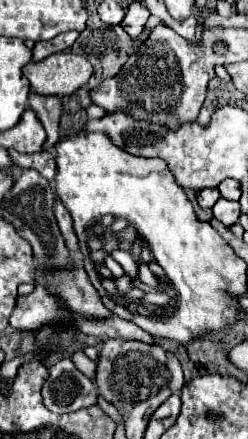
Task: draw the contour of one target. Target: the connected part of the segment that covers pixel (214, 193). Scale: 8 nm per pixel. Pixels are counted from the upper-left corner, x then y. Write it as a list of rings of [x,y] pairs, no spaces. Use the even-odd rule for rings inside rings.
[[[201,189],[199,195],[197,195],[197,201],[199,201],[199,205],[201,205],[203,209],[211,209],[211,207],[217,203],[219,197],[221,197],[219,189]]]

